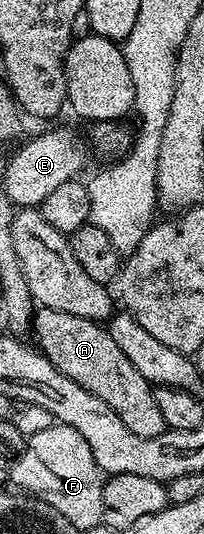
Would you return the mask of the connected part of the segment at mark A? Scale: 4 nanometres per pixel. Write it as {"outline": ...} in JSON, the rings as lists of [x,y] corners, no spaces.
{"outline":[[[39,306],[33,315],[34,345],[40,354],[44,354],[51,363],[69,380],[81,384],[93,396],[105,400],[117,416],[129,428],[129,432],[137,432],[137,436],[152,438],[162,434],[165,427],[161,420],[161,408],[157,408],[157,400],[151,383],[129,364],[129,359],[117,348],[113,336],[109,336],[106,325],[91,318],[73,316],[69,312],[57,312],[53,308]]]}

